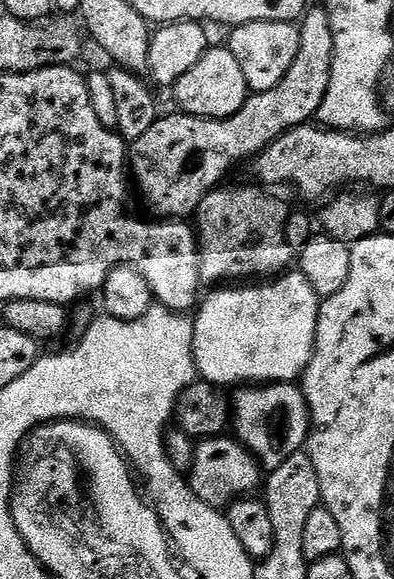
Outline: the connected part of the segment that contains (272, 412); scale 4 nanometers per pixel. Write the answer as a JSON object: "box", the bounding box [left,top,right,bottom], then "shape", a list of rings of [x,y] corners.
{"box":[234,382,311,471],"shape":[[[290,382],[251,384],[236,389],[234,394],[234,437],[259,461],[264,471],[281,468],[289,456],[300,453],[306,447],[307,434],[311,431],[311,413],[298,385]]]}

